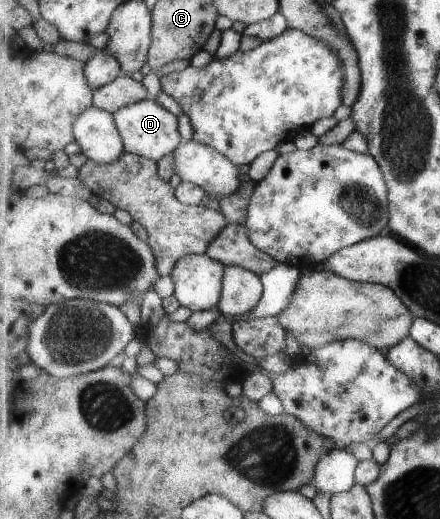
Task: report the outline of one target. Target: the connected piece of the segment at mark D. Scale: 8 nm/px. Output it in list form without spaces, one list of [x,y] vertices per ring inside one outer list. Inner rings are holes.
[[[156,98],[144,99],[121,108],[115,113],[115,121],[123,138],[126,153],[159,161],[182,144],[182,138],[178,132],[177,116],[160,104]]]

